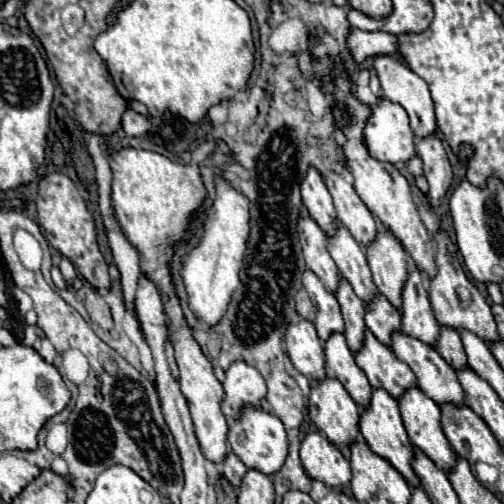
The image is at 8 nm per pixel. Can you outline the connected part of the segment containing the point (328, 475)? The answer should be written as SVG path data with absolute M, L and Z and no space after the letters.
M320 432L306 434L300 444L300 462L312 480L338 488L350 482L350 464Z

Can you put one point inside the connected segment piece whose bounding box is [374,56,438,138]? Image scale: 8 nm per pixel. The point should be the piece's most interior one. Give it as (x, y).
(400, 84)

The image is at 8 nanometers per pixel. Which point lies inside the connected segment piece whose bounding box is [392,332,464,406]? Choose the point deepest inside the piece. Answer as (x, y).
(436, 379)

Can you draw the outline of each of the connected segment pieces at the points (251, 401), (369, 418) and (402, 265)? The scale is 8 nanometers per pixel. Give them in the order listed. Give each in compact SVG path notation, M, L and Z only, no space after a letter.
M234 362L226 370L226 380L222 386L226 392L222 412L228 420L238 420L242 406L260 408L262 400L266 398L266 382L262 374L246 362Z
M374 390L370 406L362 412L362 418L360 418L360 432L374 454L388 460L406 478L406 482L410 482L412 486L420 486L420 480L418 480L416 472L412 470L414 446L412 446L412 442L408 442L408 434L406 434L406 428L400 418L398 402L386 390Z
M386 230L366 246L366 256L378 292L386 296L398 312L402 312L402 288L408 280L410 268L400 242L396 242L396 238Z

